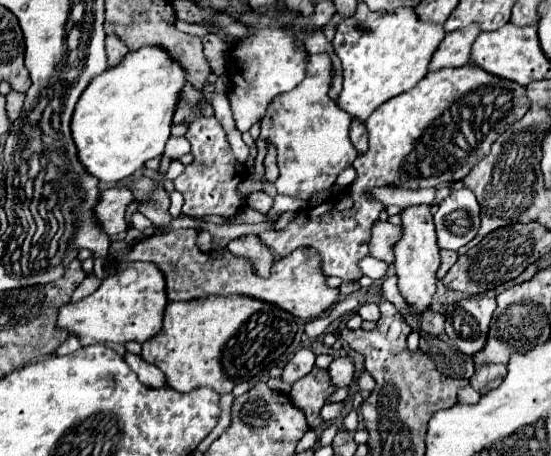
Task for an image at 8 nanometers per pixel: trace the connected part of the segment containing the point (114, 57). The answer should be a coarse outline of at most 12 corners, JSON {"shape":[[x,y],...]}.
{"shape":[[107,37],[109,67],[119,65],[125,55],[123,41]]}

